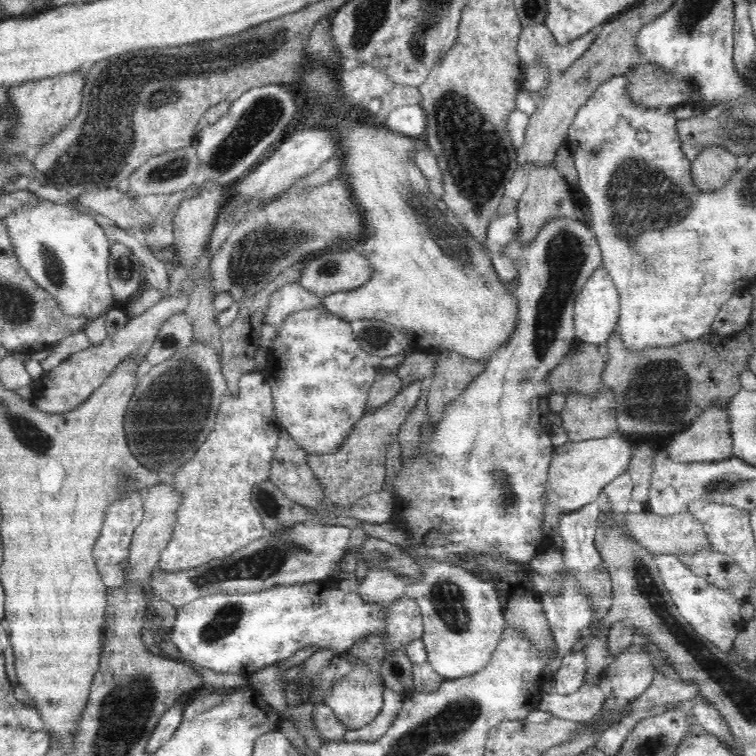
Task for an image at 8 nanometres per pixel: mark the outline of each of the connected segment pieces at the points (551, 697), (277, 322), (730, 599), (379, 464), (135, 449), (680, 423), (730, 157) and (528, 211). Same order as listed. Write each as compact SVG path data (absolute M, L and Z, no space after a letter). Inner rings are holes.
M586 683L569 695L562 696L554 691L542 692L538 709L553 714L557 719L590 721L600 714L606 693L605 687Z
M299 282L288 283L270 295L263 316L264 321L280 328L289 314L301 310L310 310L322 304L322 298L313 292L308 292Z
M655 554L655 563L683 620L688 621L698 635L714 643L718 651L732 652L738 634L747 624L740 612L745 600L738 599L724 589L706 582L701 576L695 575L677 555Z
M416 380L404 386L388 404L384 404L385 406L379 410L366 413L356 424L353 424L353 429L342 441L337 451L325 455L307 453L306 462L325 492L323 502L327 502L333 508L348 508L356 504L360 498L364 498L366 494L386 489L384 477L386 476L388 446L397 437L402 424L406 422L412 408L416 406L417 400L426 395L428 386L428 380ZM354 470L358 470L358 482L350 482L350 472Z
M194 329L194 342L188 348L152 366L140 378L125 414L125 435L131 453L152 472L173 476L182 464L192 460L214 430L218 409L226 395L227 380L221 371L220 350L205 344Z
M742 329L738 333L732 333L730 335L716 335L712 333L705 334L696 340L686 340L686 342L680 342L670 347L658 347L658 348L646 348L646 350L640 350L640 352L631 352L629 348L625 347L623 340L619 337L617 332L613 332L611 338L607 342L609 350L609 359L606 362L604 372L601 378L600 388L603 390L611 390L615 394L615 410L617 413L617 423L619 426L619 435L633 435L633 434L654 434L654 432L676 432L680 433L686 430L698 416L705 412L705 408L710 405L720 406L724 404L732 395L740 389L739 376L742 370L749 369L749 358L754 350L751 336L748 335L746 329Z
M722 147L705 148L691 164L695 186L702 192L718 191L730 183L738 170L738 158Z
M553 164L548 166L536 166L530 168L528 187L523 192L519 205L517 206L517 217L519 218L520 230L517 238L522 246L529 245L538 231L545 226L546 222L556 217L582 217L578 213L577 206L572 201L572 188L567 180L559 173Z

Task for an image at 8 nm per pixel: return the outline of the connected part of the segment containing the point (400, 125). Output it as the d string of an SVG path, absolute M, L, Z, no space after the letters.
M420 103L398 106L390 112L386 126L398 135L423 142L427 129L426 113Z

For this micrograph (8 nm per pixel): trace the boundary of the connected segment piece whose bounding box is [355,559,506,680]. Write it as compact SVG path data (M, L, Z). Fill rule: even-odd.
M416 559L415 562L421 568L421 579L412 581L405 575L368 568L355 595L362 597L367 604L378 604L383 608L406 596L415 600L423 617L421 640L434 671L449 680L479 672L489 664L505 632L504 610L500 607L495 586L480 580L460 565L438 559Z

